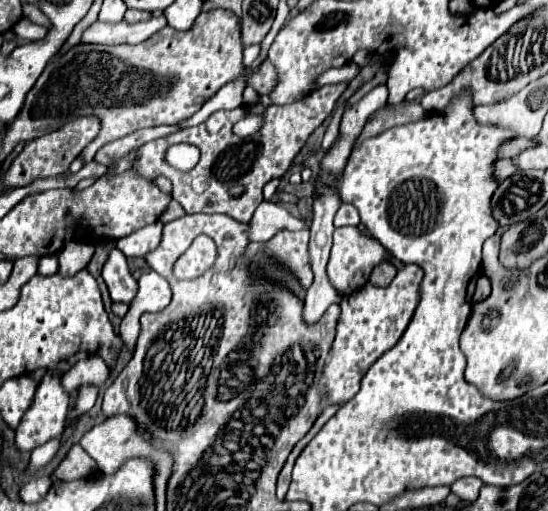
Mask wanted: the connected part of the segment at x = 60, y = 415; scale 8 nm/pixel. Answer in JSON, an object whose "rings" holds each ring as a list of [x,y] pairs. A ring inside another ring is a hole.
{"rings":[[[46,370],[46,376],[40,380],[38,392],[32,400],[32,406],[28,408],[28,412],[24,414],[20,426],[16,428],[16,446],[22,452],[32,452],[36,446],[62,436],[64,432],[64,424],[66,424],[66,412],[68,412],[68,394],[62,388],[62,374],[56,370]]]}

